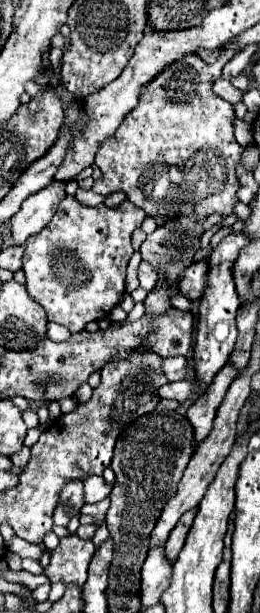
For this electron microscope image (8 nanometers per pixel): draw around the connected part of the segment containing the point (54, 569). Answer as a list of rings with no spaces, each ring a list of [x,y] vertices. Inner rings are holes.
[[[76,535],[60,539],[60,545],[52,551],[50,557],[50,581],[84,585],[94,551],[96,547],[92,541],[84,541]]]

